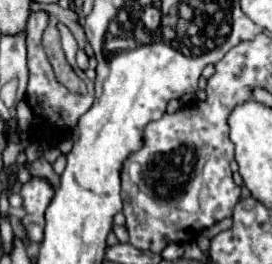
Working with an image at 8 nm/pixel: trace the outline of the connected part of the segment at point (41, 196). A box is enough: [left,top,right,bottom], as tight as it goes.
[20,179,54,241]

